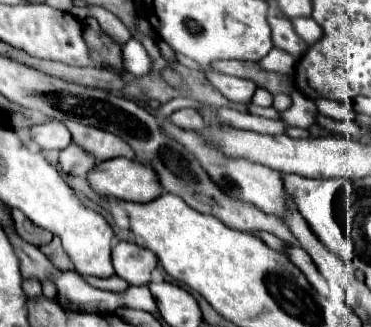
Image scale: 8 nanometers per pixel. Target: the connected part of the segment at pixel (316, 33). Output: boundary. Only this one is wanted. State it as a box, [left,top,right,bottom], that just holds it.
[293,17,323,45]

